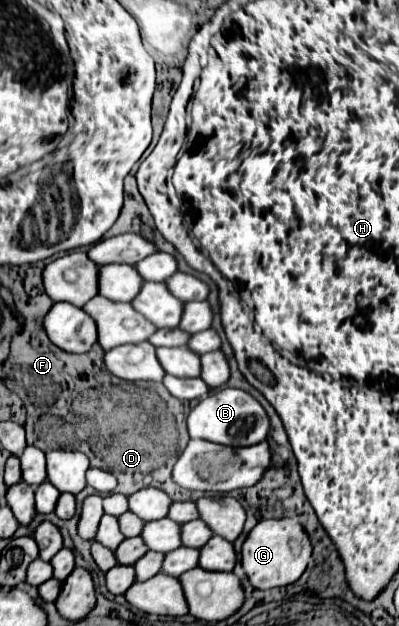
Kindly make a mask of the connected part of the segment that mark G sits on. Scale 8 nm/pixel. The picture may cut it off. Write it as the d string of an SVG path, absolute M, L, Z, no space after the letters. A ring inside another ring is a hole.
M270 519L258 523L242 543L242 569L252 589L272 589L294 583L306 569L312 545L302 525L294 519Z

